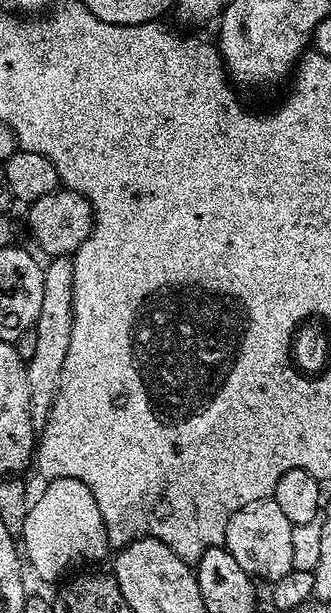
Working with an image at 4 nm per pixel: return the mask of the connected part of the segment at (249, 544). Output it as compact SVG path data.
M264 497L261 500L252 500L239 511L233 513L228 520L227 527L224 531L225 543L224 548L228 553L233 555L239 567L247 571L250 577L259 580L265 579L267 583L278 581L287 575L287 571L293 569L291 531L293 525L286 519L282 510L280 510L275 499Z

